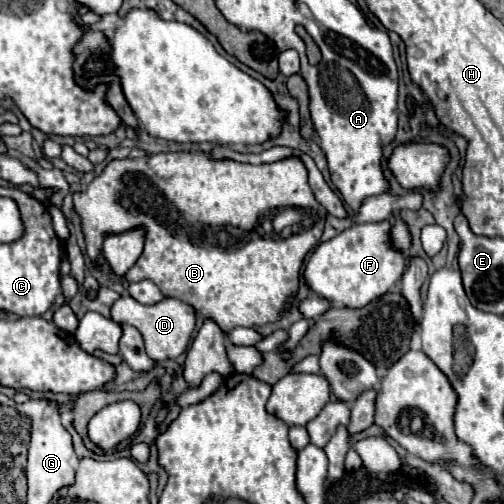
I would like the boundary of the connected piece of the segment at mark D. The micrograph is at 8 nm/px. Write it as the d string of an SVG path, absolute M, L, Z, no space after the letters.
M124 294L112 306L112 320L118 324L130 324L130 326L138 328L138 332L144 336L148 356L156 362L178 358L188 348L192 334L194 334L194 328L196 328L194 308L178 298L164 298L158 304L144 306L140 302L136 302L132 296Z

